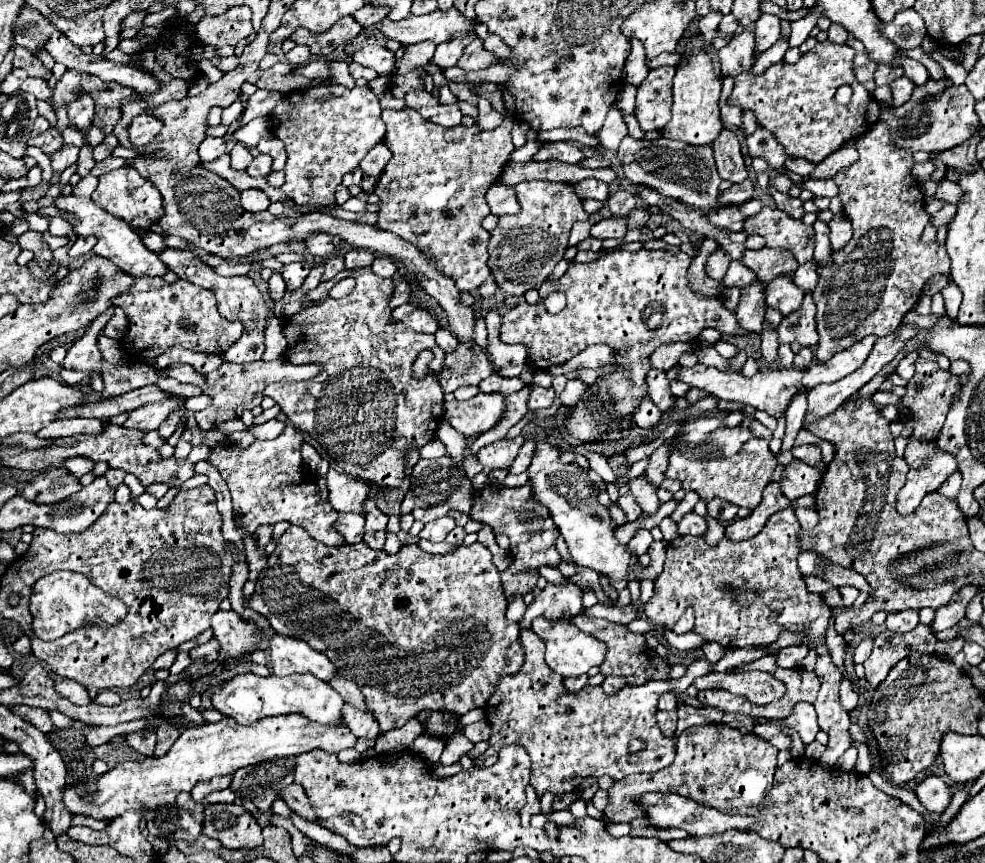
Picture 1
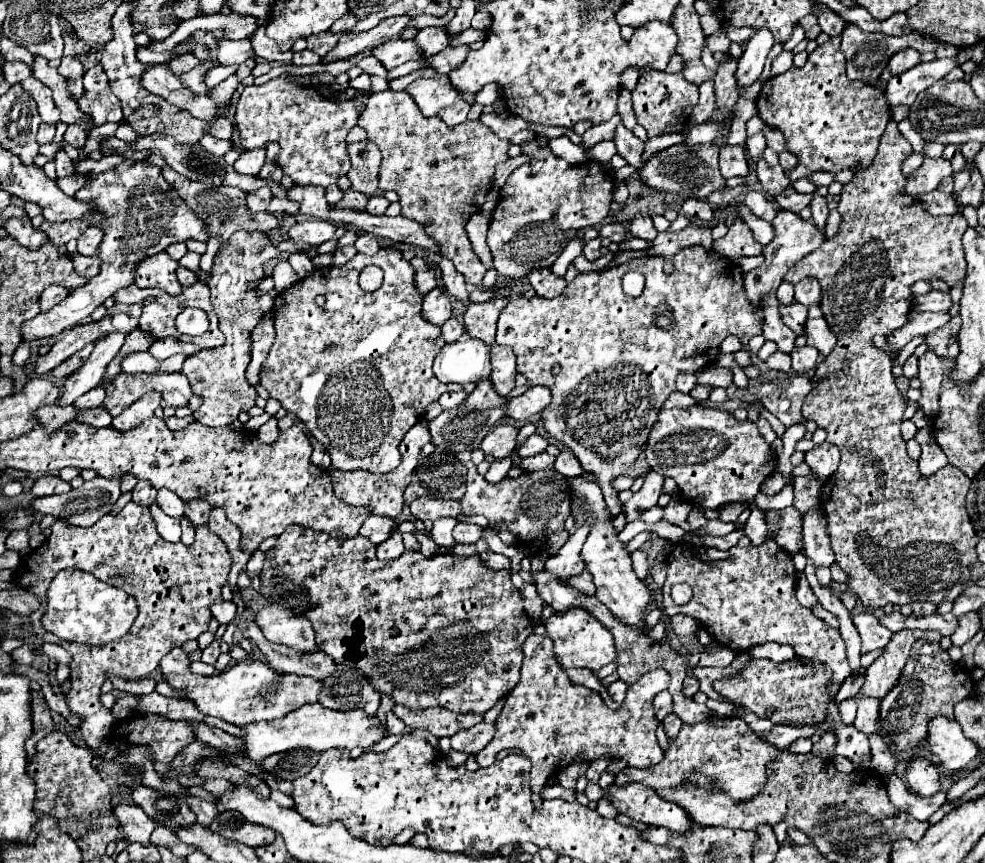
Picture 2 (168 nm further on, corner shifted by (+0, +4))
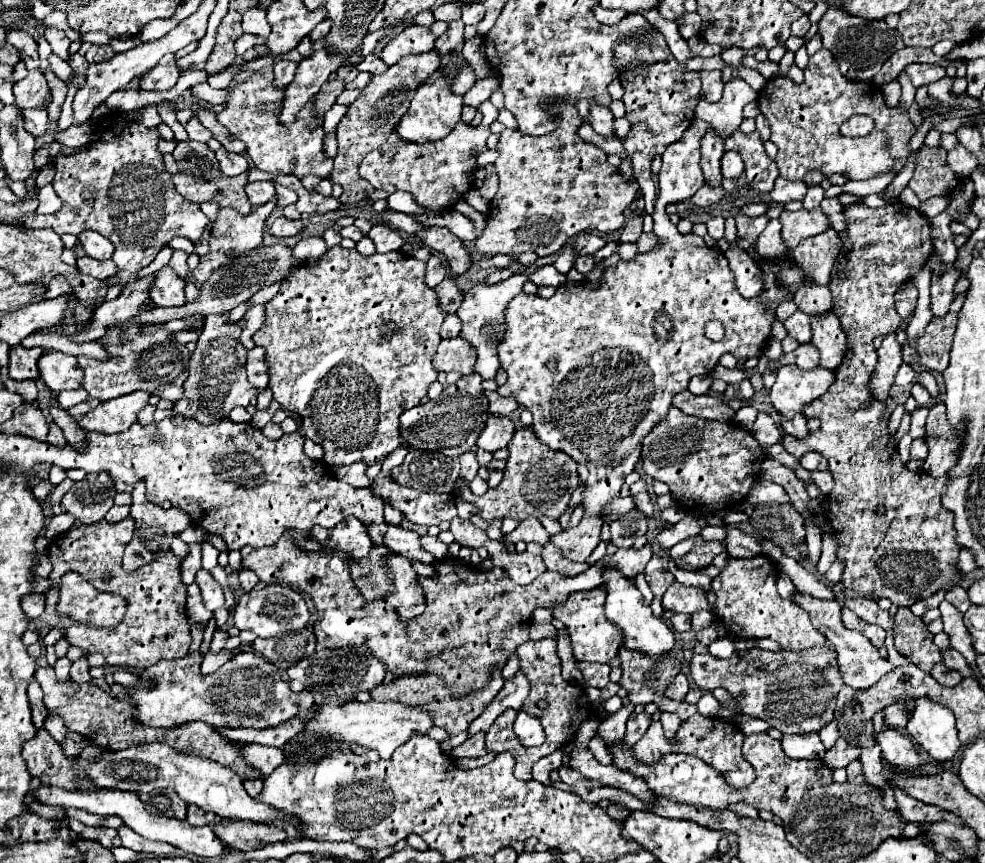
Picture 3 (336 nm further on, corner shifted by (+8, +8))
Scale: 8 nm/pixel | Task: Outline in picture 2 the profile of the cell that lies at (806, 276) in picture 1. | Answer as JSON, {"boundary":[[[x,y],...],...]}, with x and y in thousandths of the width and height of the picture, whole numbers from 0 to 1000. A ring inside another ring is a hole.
{"boundary":[[[816,322],[806,331],[806,336],[808,336],[806,348],[816,355],[824,355],[832,350],[832,329],[826,322]]]}

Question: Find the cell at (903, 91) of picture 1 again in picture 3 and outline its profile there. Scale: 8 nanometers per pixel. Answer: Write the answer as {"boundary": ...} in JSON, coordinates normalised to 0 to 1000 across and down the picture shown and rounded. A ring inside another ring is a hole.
{"boundary":[[[926,74],[918,83],[924,88],[924,93],[928,95],[930,102],[936,97],[946,97],[952,90],[960,88],[960,81],[956,76],[950,76],[950,74]]]}

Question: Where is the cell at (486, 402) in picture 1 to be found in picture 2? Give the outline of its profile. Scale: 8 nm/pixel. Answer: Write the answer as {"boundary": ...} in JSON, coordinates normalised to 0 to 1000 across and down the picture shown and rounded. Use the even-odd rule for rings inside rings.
{"boundary":[[[465,452],[465,454],[453,454],[447,459],[447,470],[449,475],[459,475],[463,470],[467,470],[467,466],[471,466],[471,461],[475,461],[475,457],[471,452]]]}

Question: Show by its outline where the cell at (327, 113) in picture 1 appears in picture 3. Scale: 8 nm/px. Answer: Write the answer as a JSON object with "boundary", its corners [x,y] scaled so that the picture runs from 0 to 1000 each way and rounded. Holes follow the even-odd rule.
{"boundary":[[[266,79],[258,83],[252,93],[236,97],[231,104],[229,125],[223,130],[223,144],[229,146],[236,155],[240,155],[240,160],[248,162],[248,167],[252,169],[250,174],[252,185],[262,197],[276,199],[276,202],[288,199],[288,202],[298,202],[303,206],[309,206],[313,202],[321,202],[327,206],[335,204],[339,185],[329,181],[329,174],[327,174],[329,151],[327,146],[321,146],[319,151],[313,148],[313,144],[319,141],[317,118],[313,118],[305,127],[303,139],[294,148],[286,146],[282,134],[286,127],[288,107],[276,100],[276,90],[278,90],[276,79]]]}

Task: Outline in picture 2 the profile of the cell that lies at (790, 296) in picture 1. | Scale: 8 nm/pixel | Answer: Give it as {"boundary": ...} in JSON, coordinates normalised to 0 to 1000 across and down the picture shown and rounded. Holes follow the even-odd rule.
{"boundary":[[[812,350],[804,352],[792,352],[792,366],[800,380],[804,380],[808,387],[816,387],[816,373],[820,366],[820,357],[812,355]]]}

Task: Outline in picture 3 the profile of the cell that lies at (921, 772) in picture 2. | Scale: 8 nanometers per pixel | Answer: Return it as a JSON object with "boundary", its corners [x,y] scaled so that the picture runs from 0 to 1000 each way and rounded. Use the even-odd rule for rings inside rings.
{"boundary":[[[899,844],[889,851],[889,860],[895,867],[895,878],[904,883],[906,888],[918,890],[928,895],[934,885],[934,876],[926,862],[924,855],[920,855],[916,848],[908,844]]]}

